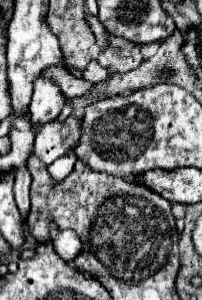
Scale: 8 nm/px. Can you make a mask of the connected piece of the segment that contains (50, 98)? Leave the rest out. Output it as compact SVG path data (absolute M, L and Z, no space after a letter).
M39 75L33 83L33 97L29 105L33 121L41 125L53 121L61 113L63 105L65 105L65 95L61 93L59 85L51 81L51 77Z

